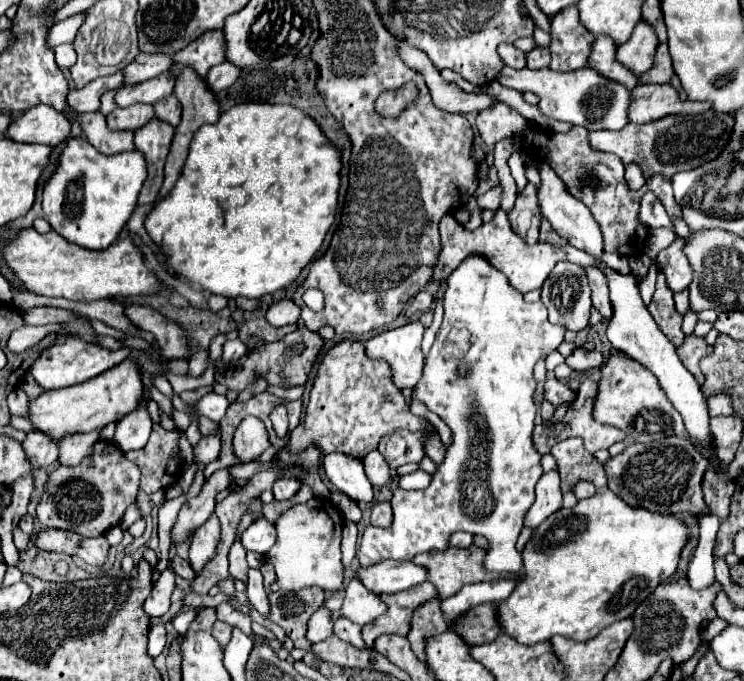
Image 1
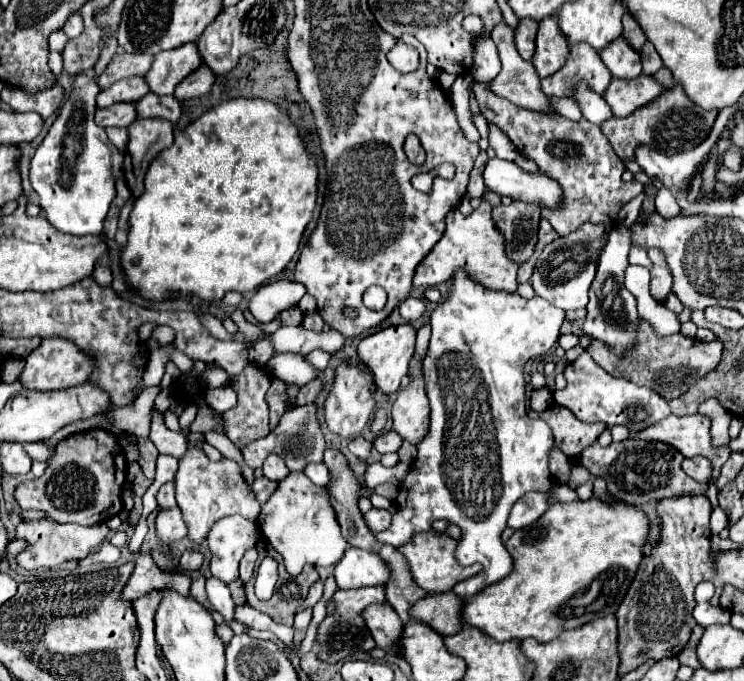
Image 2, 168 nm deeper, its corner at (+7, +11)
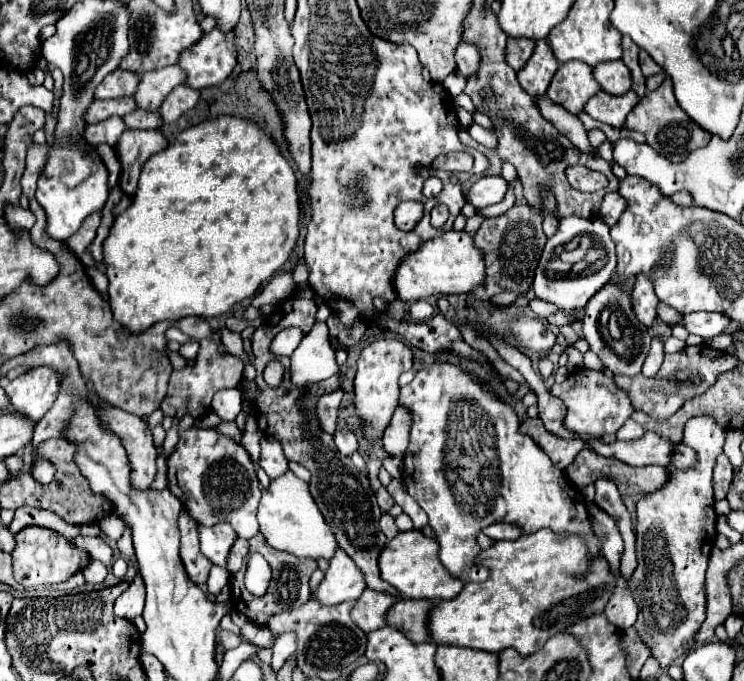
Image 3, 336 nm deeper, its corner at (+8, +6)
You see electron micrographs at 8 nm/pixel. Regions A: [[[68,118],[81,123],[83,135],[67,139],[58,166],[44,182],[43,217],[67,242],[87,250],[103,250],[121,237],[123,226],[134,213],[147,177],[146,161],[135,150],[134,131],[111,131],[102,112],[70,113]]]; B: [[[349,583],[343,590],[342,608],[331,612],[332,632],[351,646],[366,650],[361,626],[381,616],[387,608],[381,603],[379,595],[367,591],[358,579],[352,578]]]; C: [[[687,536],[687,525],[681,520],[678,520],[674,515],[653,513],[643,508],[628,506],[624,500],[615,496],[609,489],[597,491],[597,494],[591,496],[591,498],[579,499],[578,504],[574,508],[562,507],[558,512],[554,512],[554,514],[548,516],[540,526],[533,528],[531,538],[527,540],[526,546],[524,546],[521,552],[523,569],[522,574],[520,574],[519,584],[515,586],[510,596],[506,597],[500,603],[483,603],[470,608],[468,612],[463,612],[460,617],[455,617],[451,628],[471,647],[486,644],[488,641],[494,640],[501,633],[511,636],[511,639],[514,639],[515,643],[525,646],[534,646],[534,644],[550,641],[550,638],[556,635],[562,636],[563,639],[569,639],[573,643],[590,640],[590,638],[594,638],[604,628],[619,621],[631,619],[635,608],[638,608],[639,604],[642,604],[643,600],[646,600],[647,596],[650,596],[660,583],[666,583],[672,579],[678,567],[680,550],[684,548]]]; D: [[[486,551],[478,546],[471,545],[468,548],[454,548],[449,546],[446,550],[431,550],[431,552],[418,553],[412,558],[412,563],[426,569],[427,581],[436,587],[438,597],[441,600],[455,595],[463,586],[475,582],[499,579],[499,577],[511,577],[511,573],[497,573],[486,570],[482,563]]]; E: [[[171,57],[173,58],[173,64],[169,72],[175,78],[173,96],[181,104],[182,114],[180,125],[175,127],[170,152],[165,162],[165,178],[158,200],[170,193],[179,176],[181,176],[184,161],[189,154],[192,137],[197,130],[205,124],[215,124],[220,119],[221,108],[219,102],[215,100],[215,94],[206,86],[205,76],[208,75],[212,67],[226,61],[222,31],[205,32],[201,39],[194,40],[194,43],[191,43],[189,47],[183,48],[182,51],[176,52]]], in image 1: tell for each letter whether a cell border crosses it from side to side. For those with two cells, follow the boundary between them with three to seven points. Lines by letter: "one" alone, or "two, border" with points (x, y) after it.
A: two, border (82, 135), (101, 153), (111, 154), (119, 151), (134, 150)
B: two, border (333, 623), (343, 616), (360, 626)
C: two, border (497, 603), (494, 608), (494, 616), (502, 632)
D: one
E: two, border (175, 79), (186, 67), (190, 67), (204, 79)

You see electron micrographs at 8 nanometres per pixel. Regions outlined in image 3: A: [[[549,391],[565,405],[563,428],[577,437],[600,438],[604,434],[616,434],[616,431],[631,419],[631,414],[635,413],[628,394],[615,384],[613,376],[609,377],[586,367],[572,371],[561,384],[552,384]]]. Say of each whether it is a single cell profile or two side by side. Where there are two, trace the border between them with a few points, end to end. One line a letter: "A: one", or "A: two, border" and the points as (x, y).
A: one

